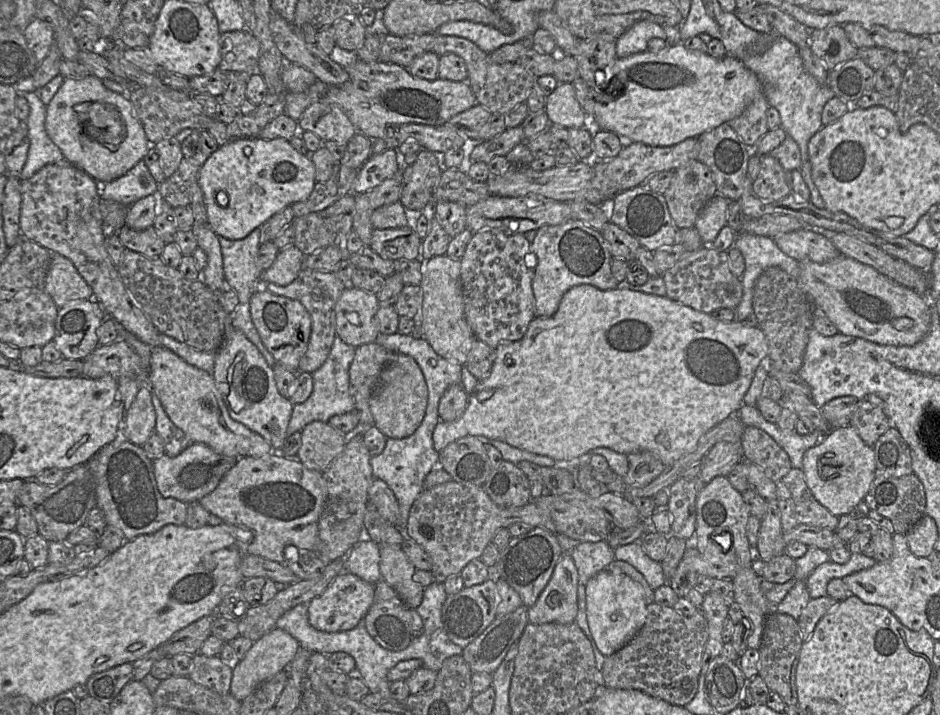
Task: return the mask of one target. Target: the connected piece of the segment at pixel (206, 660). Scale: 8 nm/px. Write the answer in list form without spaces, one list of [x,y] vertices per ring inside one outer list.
[[[200,653],[192,656],[189,678],[195,683],[220,695],[230,694],[233,669],[219,656],[208,657]]]

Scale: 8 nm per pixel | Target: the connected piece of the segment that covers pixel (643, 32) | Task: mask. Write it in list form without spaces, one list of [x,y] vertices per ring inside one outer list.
[[[649,20],[636,22],[626,30],[616,41],[617,58],[625,58],[629,55],[646,51],[648,42],[652,38],[666,40],[663,27]]]

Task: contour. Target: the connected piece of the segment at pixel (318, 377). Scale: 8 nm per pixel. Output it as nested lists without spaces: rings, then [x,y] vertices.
[[[337,334],[330,353],[323,365],[312,373],[313,390],[309,398],[303,403],[294,404],[286,436],[302,431],[313,422],[327,422],[334,415],[345,414],[353,411],[354,400],[349,392],[349,369],[355,356],[356,347],[346,344]]]

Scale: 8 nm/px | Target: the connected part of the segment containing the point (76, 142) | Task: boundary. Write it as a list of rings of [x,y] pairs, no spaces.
[[[92,74],[81,79],[64,79],[47,105],[45,127],[65,159],[100,185],[126,174],[143,160],[151,146],[127,95],[106,88]]]

